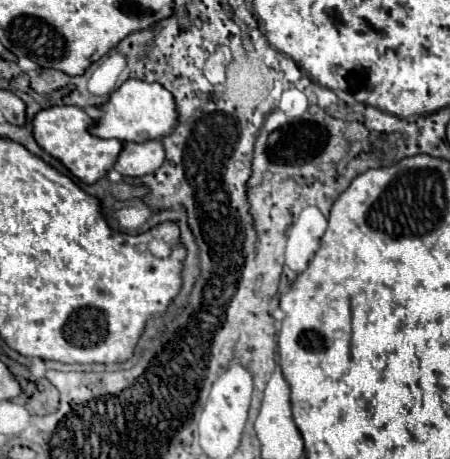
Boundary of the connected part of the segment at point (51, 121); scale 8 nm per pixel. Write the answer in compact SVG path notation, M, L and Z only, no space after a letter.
M51 106L35 114L31 126L33 126L33 138L35 142L53 158L57 158L71 176L79 178L85 184L93 184L99 178L107 174L107 170L117 160L117 154L121 152L123 142L119 140L103 140L97 136L91 136L87 132L91 124L91 118L77 106Z

